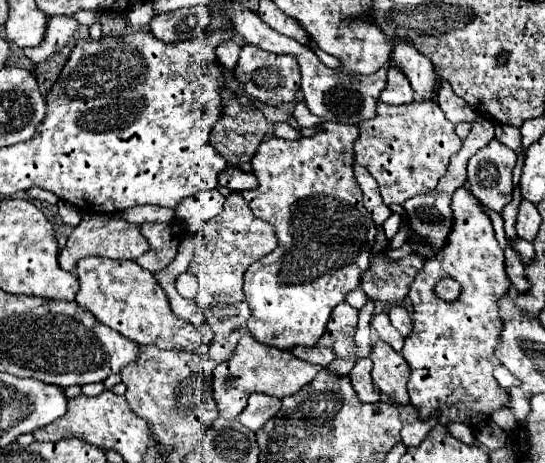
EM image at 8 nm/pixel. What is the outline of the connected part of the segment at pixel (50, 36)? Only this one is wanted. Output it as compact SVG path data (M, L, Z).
M51 16L47 22L43 42L35 48L27 48L25 56L35 64L47 60L69 42L69 38L77 32L77 28L79 28L79 22L73 16Z

